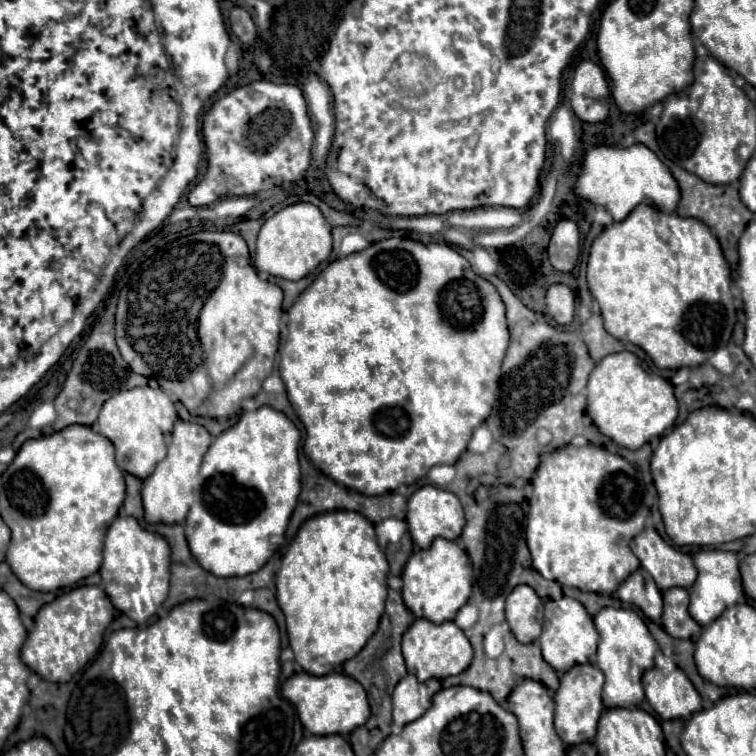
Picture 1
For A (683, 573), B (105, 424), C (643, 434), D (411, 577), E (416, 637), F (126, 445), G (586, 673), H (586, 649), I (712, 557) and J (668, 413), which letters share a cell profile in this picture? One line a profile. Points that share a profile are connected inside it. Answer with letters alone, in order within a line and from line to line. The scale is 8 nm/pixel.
A
B F
C J
D
E
G
H
I

